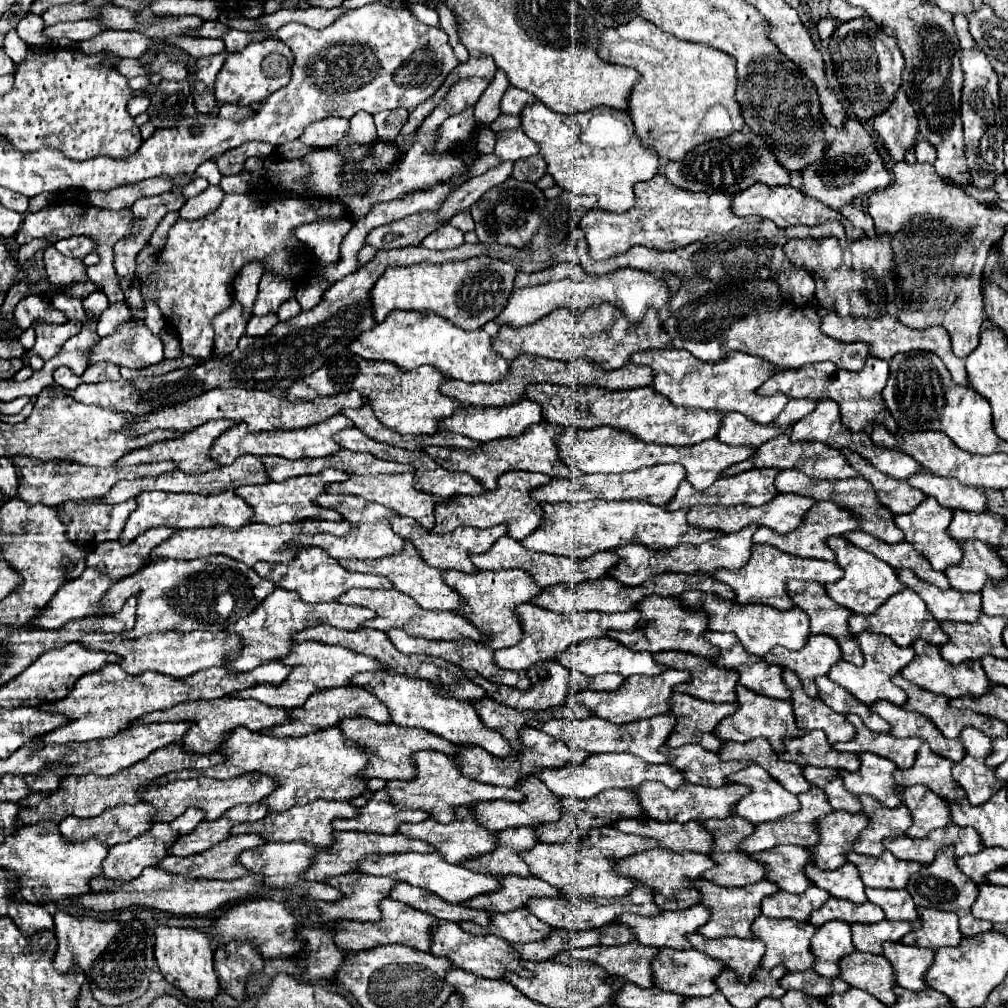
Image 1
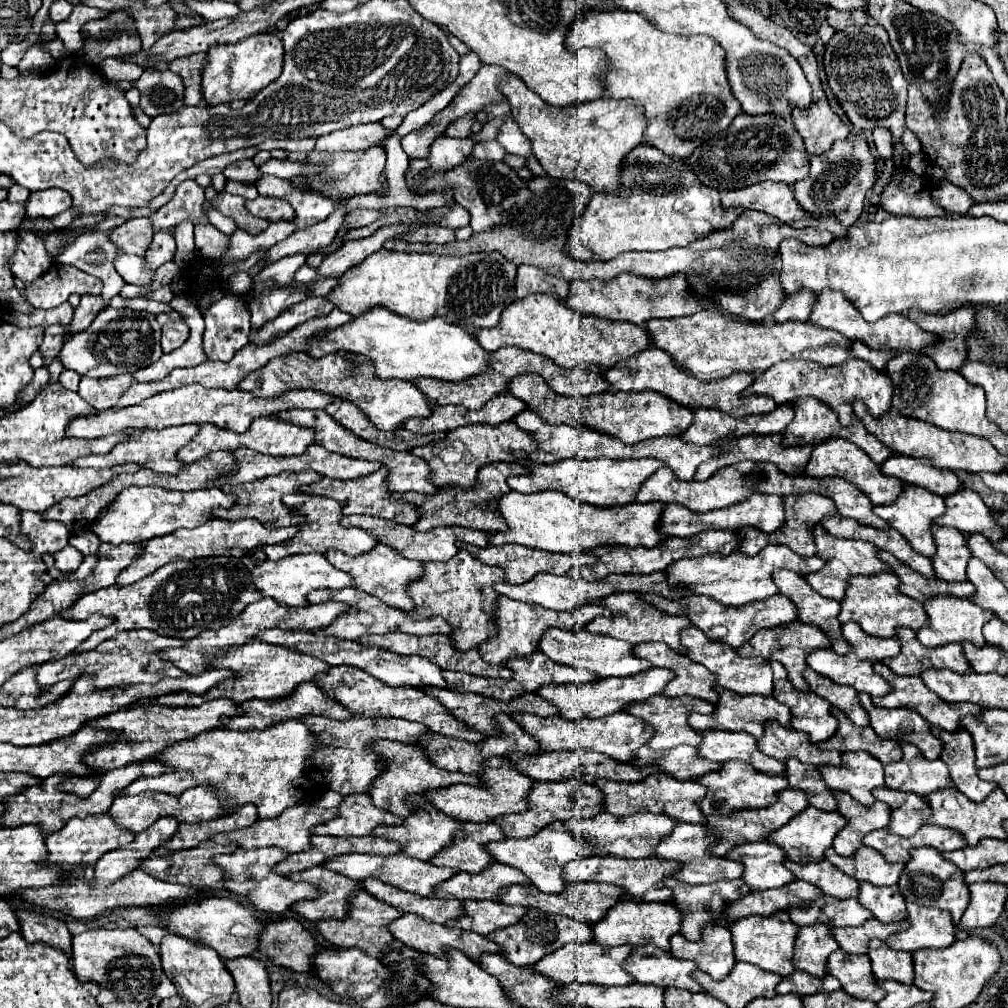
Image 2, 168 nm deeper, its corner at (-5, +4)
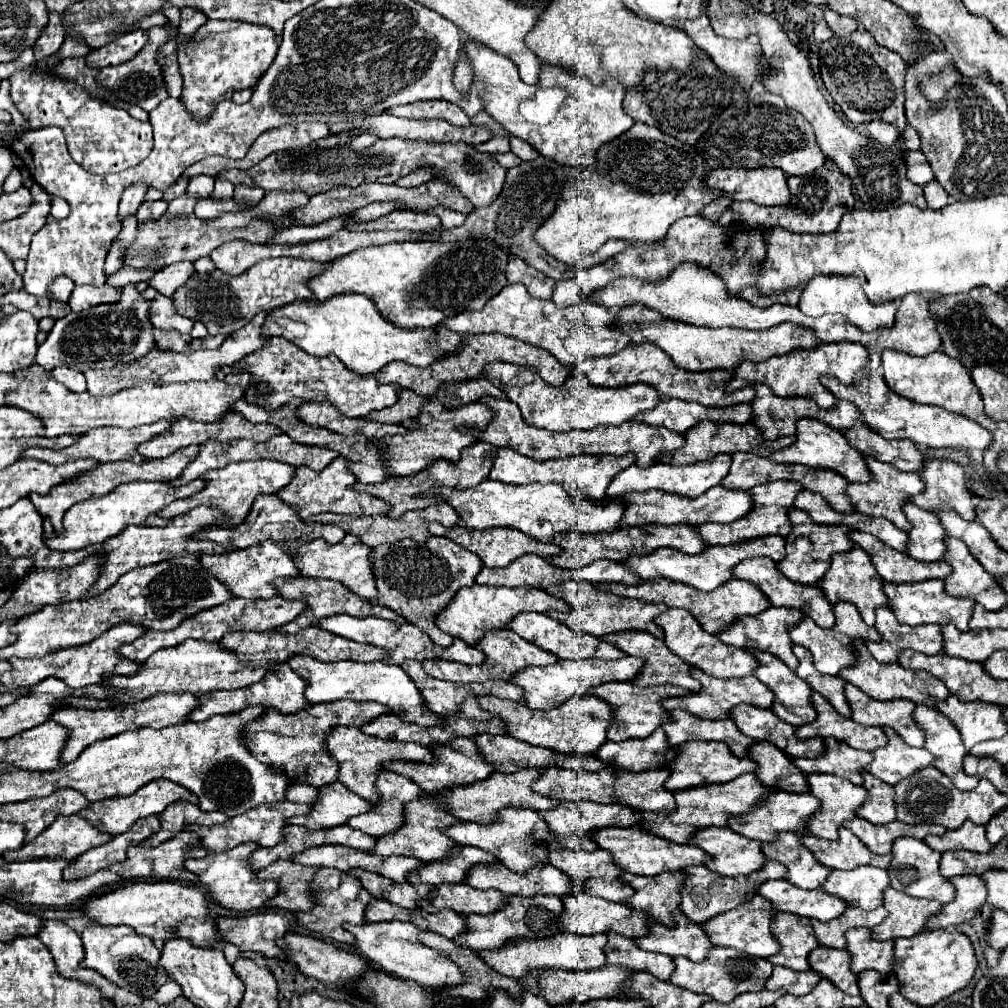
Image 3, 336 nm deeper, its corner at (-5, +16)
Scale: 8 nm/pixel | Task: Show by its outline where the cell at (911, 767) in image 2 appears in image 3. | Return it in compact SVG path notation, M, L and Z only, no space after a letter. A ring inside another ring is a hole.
M883 728L887 736L887 746L879 748L873 756L875 760L867 766L867 772L871 772L875 778L895 786L899 780L911 778L917 770L925 766L933 766L935 756L927 752L925 748L911 748L907 746L893 728Z

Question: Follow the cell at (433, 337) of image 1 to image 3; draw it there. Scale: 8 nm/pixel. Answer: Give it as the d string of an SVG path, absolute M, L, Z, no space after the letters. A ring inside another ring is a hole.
M363 294L335 296L323 304L297 302L275 308L263 324L263 334L287 338L311 356L335 354L347 368L355 368L355 372L361 374L379 372L385 364L395 360L427 368L443 356L457 354L463 346L463 336L443 324L433 328L399 328L377 310L371 298Z

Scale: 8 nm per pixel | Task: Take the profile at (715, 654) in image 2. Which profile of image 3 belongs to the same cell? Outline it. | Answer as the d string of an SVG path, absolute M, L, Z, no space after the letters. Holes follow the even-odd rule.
M669 608L665 614L661 614L655 620L665 630L665 644L669 646L669 650L675 652L677 656L681 656L691 666L703 670L709 676L715 676L715 678L743 678L743 676L751 676L755 672L755 668L759 668L759 662L757 662L755 656L751 656L751 652L731 648L731 646L723 644L717 636L707 636L707 632L703 632L703 628L691 616L691 612L683 612L679 608Z

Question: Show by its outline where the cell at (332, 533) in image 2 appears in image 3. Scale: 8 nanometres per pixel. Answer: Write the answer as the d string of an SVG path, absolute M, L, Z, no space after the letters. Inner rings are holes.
M261 494L259 498L255 498L255 504L249 512L249 516L245 518L243 524L235 526L235 528L207 528L207 530L201 530L195 534L195 538L199 540L213 540L213 542L225 542L225 544L231 544L233 548L249 548L251 544L263 544L263 540L313 540L313 538L323 538L331 544L337 544L341 542L343 538L347 536L345 530L341 530L339 526L335 524L313 524L313 522L305 522L301 520L299 512L297 512L297 506L287 506L277 494Z

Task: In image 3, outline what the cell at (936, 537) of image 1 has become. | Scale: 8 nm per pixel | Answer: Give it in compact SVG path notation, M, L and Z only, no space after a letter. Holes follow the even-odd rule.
M865 458L865 460L875 478L869 484L849 484L849 496L851 496L851 502L855 504L855 512L863 512L867 516L883 516L889 522L893 522L899 530L909 532L911 524L903 512L903 504L909 502L915 494L921 494L925 490L923 478L913 472L901 472L897 468L891 468L891 464L879 464L877 460L871 460L871 458Z

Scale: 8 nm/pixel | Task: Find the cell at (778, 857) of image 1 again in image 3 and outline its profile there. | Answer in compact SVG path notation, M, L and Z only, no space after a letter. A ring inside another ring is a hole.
M703 828L691 844L713 856L707 868L721 876L749 876L767 864L761 842L745 838L731 828Z

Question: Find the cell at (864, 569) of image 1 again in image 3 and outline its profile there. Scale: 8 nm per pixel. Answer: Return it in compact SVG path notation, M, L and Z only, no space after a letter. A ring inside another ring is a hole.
M791 508L789 516L791 516L791 522L795 524L795 532L791 532L791 536L787 536L787 556L783 562L777 564L777 568L793 582L817 584L827 574L833 554L851 552L853 548L857 548L857 544L853 540L849 540L851 528L815 524L811 520L811 516L799 508Z

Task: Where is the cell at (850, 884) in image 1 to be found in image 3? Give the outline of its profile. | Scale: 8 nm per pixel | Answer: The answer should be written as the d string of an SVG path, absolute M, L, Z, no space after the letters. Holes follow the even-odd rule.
M783 836L779 844L763 844L763 852L769 860L787 864L787 880L799 888L815 890L825 884L831 874L831 868L823 866L811 850L807 850L799 836Z

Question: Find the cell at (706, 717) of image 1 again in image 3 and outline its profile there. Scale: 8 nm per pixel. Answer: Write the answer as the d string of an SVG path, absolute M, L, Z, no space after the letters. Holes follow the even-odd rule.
M603 684L603 688L595 688L595 696L607 700L615 708L615 716L609 728L609 740L629 740L629 738L647 738L663 724L669 724L673 718L663 708L663 700L669 696L689 696L691 692L685 688L675 688L671 684L665 686L647 686L641 688L637 684Z

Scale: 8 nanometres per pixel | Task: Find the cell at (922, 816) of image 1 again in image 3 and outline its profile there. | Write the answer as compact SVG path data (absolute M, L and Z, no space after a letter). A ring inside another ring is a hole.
M863 772L863 786L867 788L867 792L871 792L871 800L867 800L867 804L863 804L863 808L859 808L859 818L869 820L871 824L889 824L895 822L897 818L897 804L895 804L895 790L891 784L883 784L881 780L877 780L875 776L871 776L869 772Z

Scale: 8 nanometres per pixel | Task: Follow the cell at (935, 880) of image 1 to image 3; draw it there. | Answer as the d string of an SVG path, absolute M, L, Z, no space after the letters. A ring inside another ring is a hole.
M911 836L899 838L893 842L893 862L889 868L891 886L899 888L901 892L907 892L907 896L933 898L943 904L949 904L951 900L955 900L955 886L941 874L939 862L941 862L941 852L933 852L927 844L923 844L923 840Z

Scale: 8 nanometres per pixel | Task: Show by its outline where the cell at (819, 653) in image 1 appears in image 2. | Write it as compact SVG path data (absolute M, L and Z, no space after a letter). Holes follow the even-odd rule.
M795 622L795 624L787 624L787 628L771 628L771 632L757 632L751 640L743 644L743 648L739 648L739 656L761 656L765 660L777 660L787 668L787 678L791 680L791 684L795 688L799 688L801 692L807 692L809 686L803 678L803 668L807 668L807 652L819 650L819 648L829 648L831 642L827 640L825 632L821 628L815 628L815 624L803 624L803 622Z

